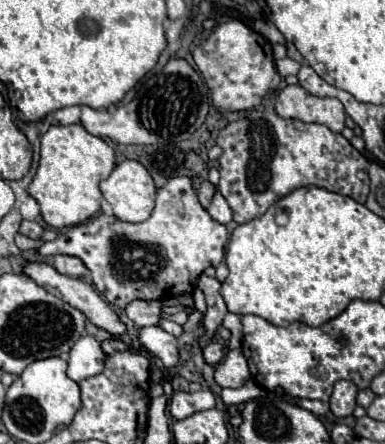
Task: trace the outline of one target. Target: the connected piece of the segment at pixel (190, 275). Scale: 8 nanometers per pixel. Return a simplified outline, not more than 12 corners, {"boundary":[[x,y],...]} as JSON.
{"boundary":[[189,176],[139,224],[97,214],[45,242],[113,306],[191,294],[229,232]]}

